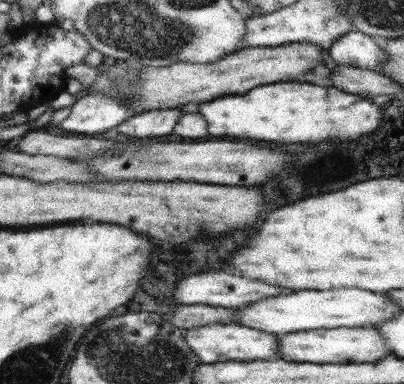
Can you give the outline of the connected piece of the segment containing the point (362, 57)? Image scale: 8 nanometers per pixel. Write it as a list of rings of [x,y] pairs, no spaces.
[[[348,31],[334,40],[326,49],[337,65],[353,66],[380,72],[380,66],[386,61],[384,50],[379,48],[367,33]]]

